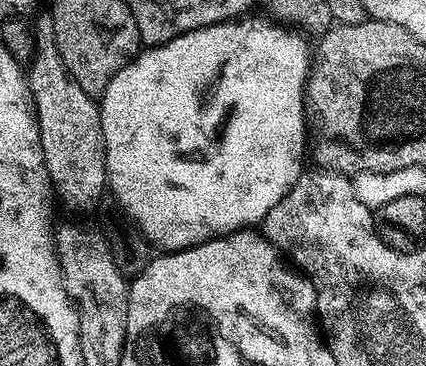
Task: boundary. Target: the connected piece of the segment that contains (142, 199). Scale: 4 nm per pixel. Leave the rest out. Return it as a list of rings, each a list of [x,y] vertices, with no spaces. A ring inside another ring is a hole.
[[[242,17],[236,21],[216,23],[175,37],[158,47],[142,50],[119,73],[111,77],[107,89],[99,96],[103,141],[105,142],[105,177],[108,190],[113,191],[124,214],[135,224],[154,248],[165,253],[186,251],[209,239],[220,239],[233,231],[244,231],[260,224],[283,201],[283,197],[303,174],[301,162],[307,159],[307,132],[305,129],[305,81],[309,77],[311,47],[296,32],[265,19]]]

